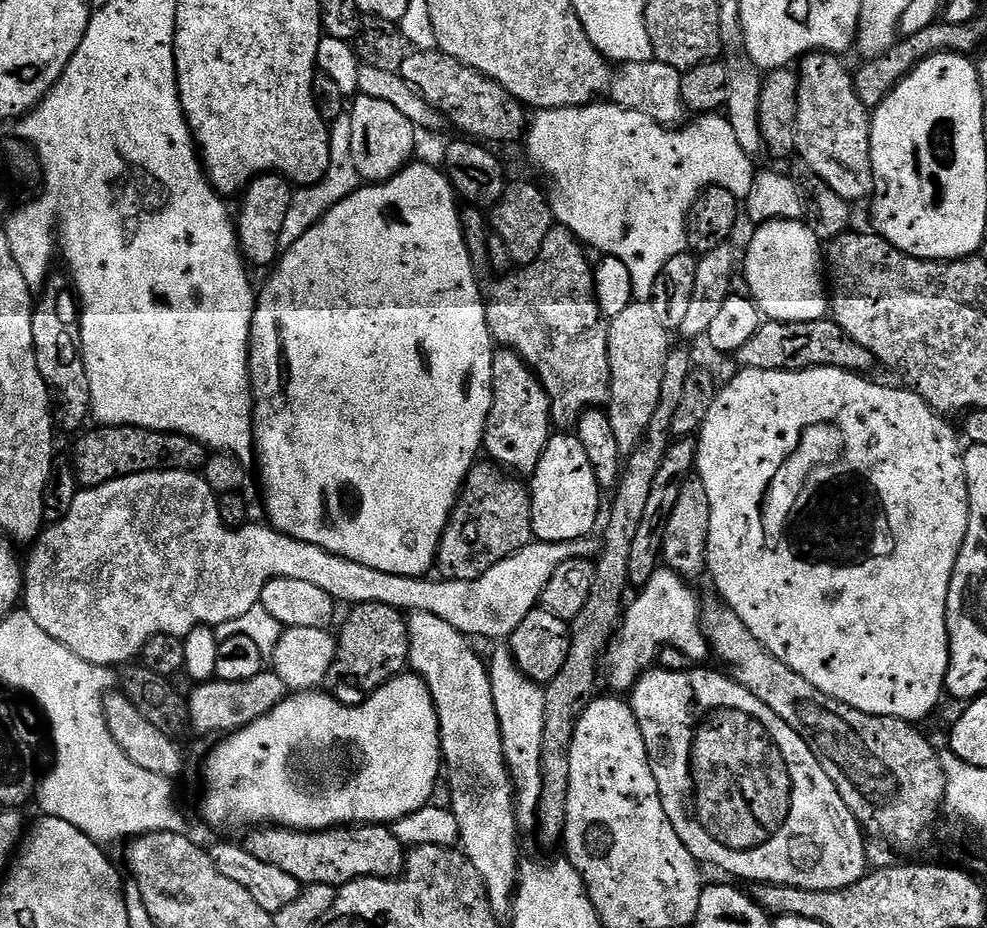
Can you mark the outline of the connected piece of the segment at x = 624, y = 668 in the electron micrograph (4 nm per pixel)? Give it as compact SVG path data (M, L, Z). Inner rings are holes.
M661 566L656 568L646 586L627 605L622 625L604 659L606 676L608 672L613 691L631 691L644 673L655 665L664 647L681 649L694 662L702 662L709 657L708 640L700 625L702 604L691 588L684 577L677 575L672 568Z

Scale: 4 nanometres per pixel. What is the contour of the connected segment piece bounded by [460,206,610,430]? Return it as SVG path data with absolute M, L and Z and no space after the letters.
M464 206L460 209L460 225L464 231L466 238L466 250L472 259L472 269L476 275L476 285L480 291L480 297L484 300L484 313L486 314L486 326L490 330L493 341L499 347L512 348L523 360L528 363L530 370L540 380L541 386L546 390L546 394L550 398L550 406L552 407L552 422L557 429L568 430L575 425L583 412L587 412L589 408L600 408L607 405L608 395L610 394L610 358L608 357L608 326L603 313L600 312L599 302L596 300L595 278L593 276L593 261L588 261L589 253L586 251L585 245L580 243L579 238L569 230L553 226L550 234L546 234L546 242L542 242L538 258L533 264L526 264L517 267L515 270L507 274L497 274L492 269L492 260L488 256L488 237L490 235L490 220L486 215L485 209Z

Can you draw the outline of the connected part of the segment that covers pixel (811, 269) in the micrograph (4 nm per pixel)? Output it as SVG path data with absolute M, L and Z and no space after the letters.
M803 219L771 220L755 229L748 253L742 256L742 276L748 283L747 295L756 301L756 307L767 319L783 324L822 320L830 312L830 296L826 291L826 272L822 267L822 242Z

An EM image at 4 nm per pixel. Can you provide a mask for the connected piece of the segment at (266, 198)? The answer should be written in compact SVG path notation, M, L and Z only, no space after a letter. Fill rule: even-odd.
M277 172L255 176L244 189L244 201L240 204L240 217L235 217L234 220L234 231L240 246L240 255L249 265L257 264L258 267L267 269L277 263L282 252L280 240L285 239L286 210L290 210L293 191L293 185Z

